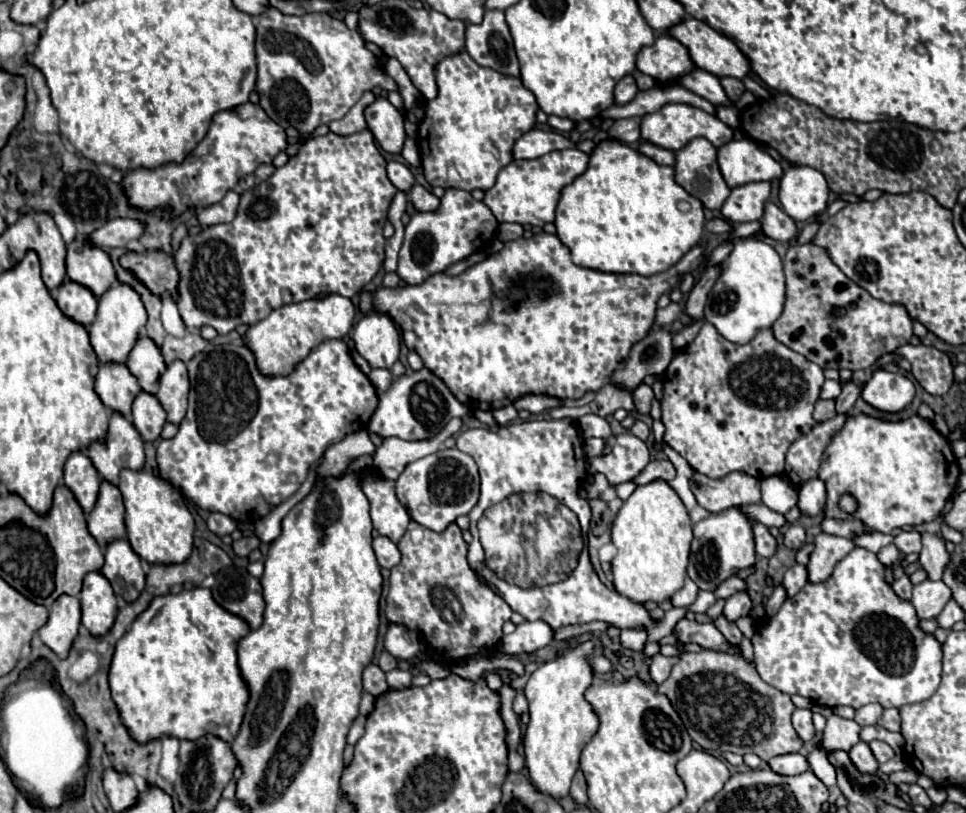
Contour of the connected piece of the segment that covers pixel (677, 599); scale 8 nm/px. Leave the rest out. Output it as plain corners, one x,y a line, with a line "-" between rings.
687,578
687,580
685,580
685,586
671,598
671,602
673,602
673,606
677,606
677,608
687,608
687,606
691,606
691,604
697,600
697,594
699,594
697,584
695,584
691,578

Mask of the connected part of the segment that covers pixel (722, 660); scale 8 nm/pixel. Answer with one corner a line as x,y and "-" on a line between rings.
717,650
687,652
687,654
683,654
683,656
679,658
679,662
673,666
673,670
671,670
671,676
669,676
669,678
667,678
663,684
659,684
659,686
657,686
657,692
665,694
665,696
671,700
671,704
673,704
673,708
679,712
679,716
681,716
681,720
683,720
683,724
685,724
685,728
687,728
689,736
691,736
691,740
693,740
693,742
697,742
697,744
699,744
703,750
733,752
733,754
739,754
739,756
745,756
745,754
757,754
757,756
759,756
759,758
763,758
763,760
769,760
769,758
773,758
773,756
779,756
779,754
795,754
795,752
801,752
803,740
799,738
799,734
793,730
793,724
791,724
791,716
793,716
793,710
795,710
795,704
791,702
789,694
785,694
785,692
781,692
781,690
777,690
777,688
773,688
773,686
765,684
765,682
761,680
761,676
757,674
755,662
739,662
736,659
737,656
743,657
741,652
738,652
734,655
728,654
727,652
717,652

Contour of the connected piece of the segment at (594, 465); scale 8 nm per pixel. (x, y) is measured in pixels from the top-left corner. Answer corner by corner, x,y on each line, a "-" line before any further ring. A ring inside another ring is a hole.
629,432
619,434
611,440
609,454
589,460
589,472
605,474
605,478
611,486
633,480
635,476
639,476
645,470
645,466
651,460
647,444
643,440
639,440
637,436
627,436
627,434

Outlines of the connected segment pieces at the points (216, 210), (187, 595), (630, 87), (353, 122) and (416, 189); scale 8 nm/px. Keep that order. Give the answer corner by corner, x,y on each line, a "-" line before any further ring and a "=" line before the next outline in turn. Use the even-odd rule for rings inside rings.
231,190
231,192
227,192
227,196
221,202
209,206
207,210
201,210
201,214
197,218
203,226
233,222
233,218
237,216
237,206
239,206
239,194
=
189,586
179,594
153,598
149,608
137,616
129,632
125,632
125,636
117,642
109,670
113,702
133,742
153,742
165,736
197,740
203,734
213,734
223,742
231,742
239,732
249,700
247,684
243,682
237,666
237,644
245,638
245,634
249,634
247,622
225,612
207,588
=
629,74
629,76
625,76
623,80
619,80
617,82
617,86
615,86
615,104
619,104
619,106
623,106
623,104
627,104
627,102
631,102
633,98
635,98
635,94
637,94
639,90
637,90
637,84
635,84
635,78
=
365,92
363,98
357,102
357,106
353,106
353,108
345,114
345,118
329,124
329,130
335,132
335,134
341,134
341,136
367,130
367,122
365,122
365,114
363,114
363,112
365,112
365,106
371,106
373,102
375,102
373,92
=
415,184
415,186
409,190
409,200
411,200
411,204
415,206
417,212
433,212
433,210
437,210
437,206
441,204
441,200
439,200
433,192
425,190
425,188
419,186
419,184

